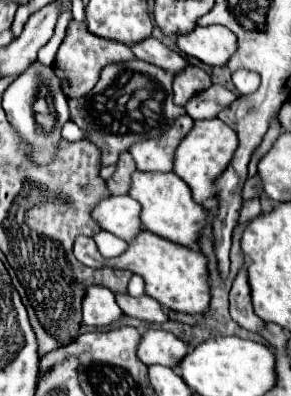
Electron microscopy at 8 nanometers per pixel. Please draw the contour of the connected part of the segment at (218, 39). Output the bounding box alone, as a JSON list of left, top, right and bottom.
[177,25,237,65]

